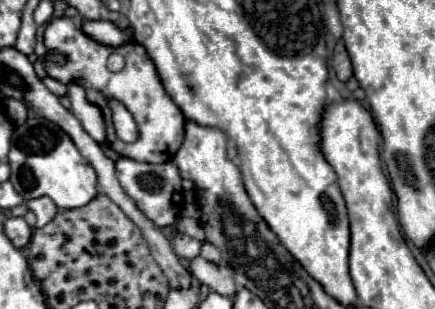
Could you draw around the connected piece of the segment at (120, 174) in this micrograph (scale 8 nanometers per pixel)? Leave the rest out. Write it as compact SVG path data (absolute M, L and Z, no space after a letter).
M119 158L115 164L117 180L125 194L137 204L137 208L155 224L155 226L171 226L177 216L181 214L183 206L183 188L181 188L181 174L173 162L163 162L157 166L149 166L147 162L133 162L131 158Z

